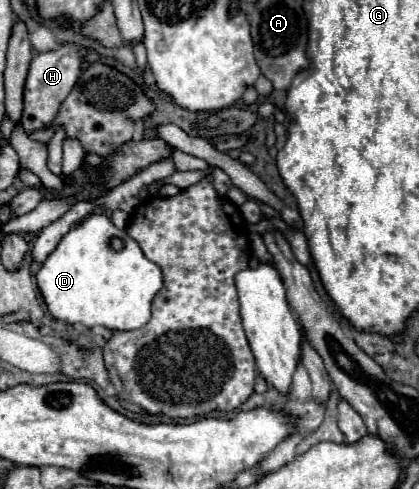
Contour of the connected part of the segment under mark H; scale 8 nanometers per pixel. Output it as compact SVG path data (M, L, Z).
M64 45L56 51L38 53L28 69L26 89L24 89L24 113L22 113L22 127L30 135L38 129L46 129L54 123L56 113L66 99L66 95L72 91L80 77L80 63L82 63L84 51L80 51L76 45Z

